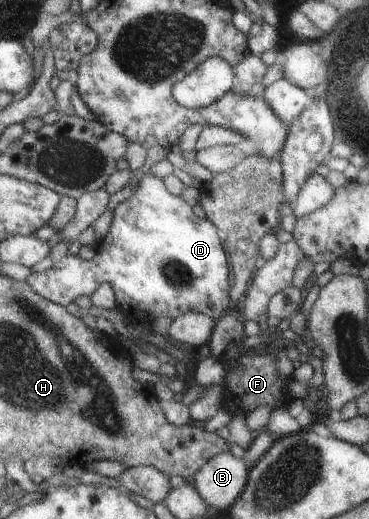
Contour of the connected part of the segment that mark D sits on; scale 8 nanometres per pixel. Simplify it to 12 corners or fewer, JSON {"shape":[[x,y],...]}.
{"shape":[[142,175],[90,261],[25,281],[64,307],[102,283],[126,315],[220,321],[218,229]]}

